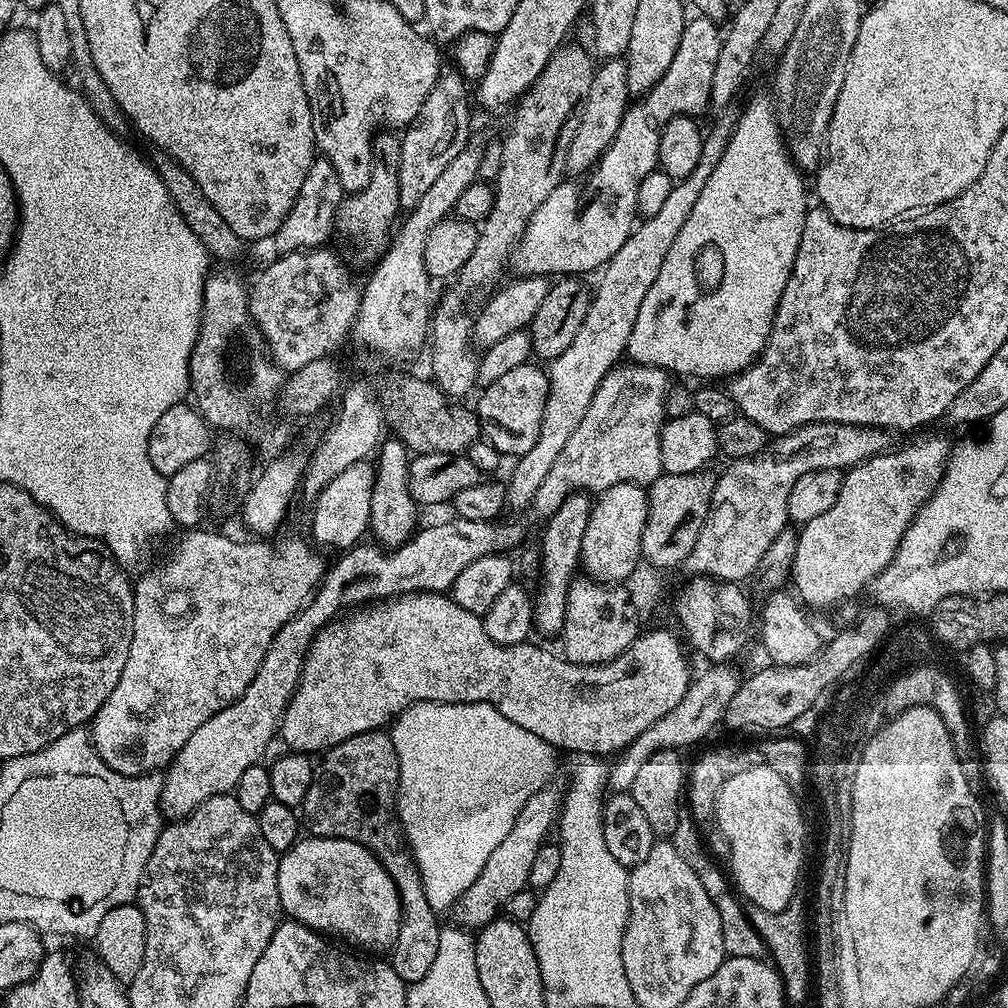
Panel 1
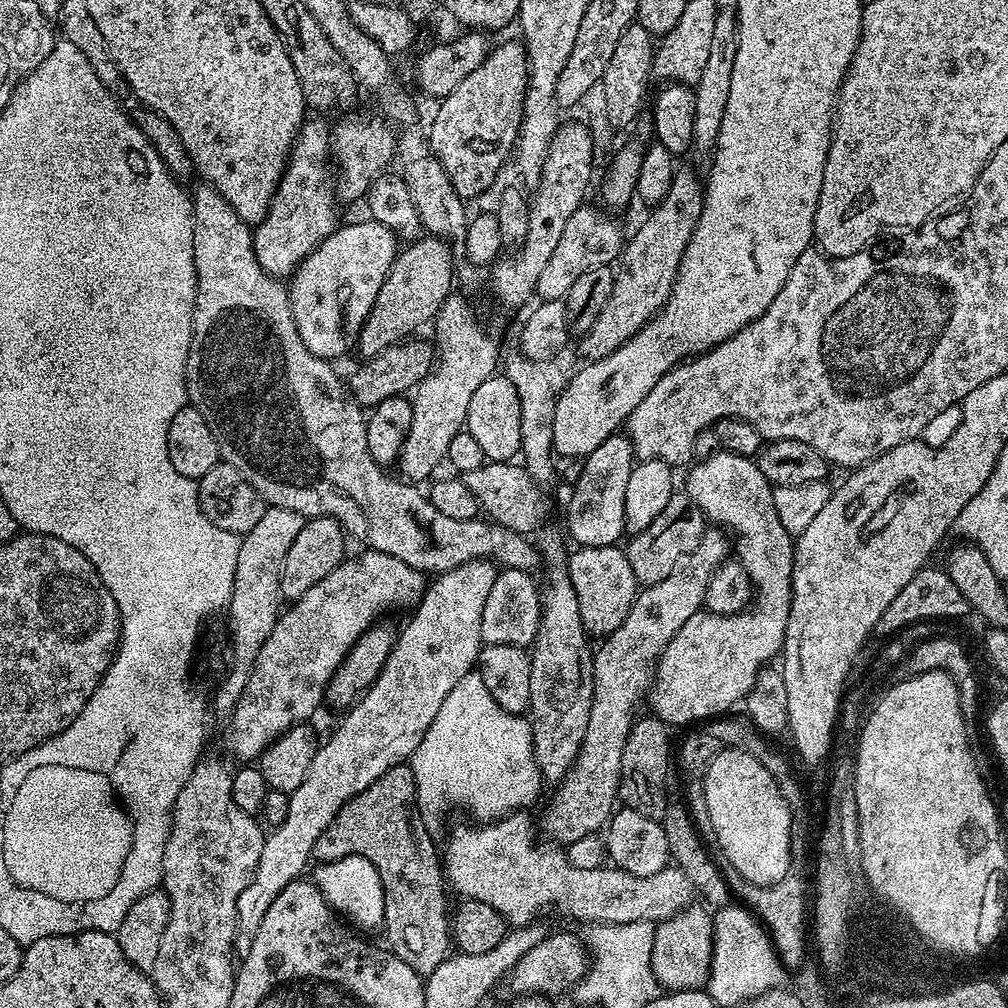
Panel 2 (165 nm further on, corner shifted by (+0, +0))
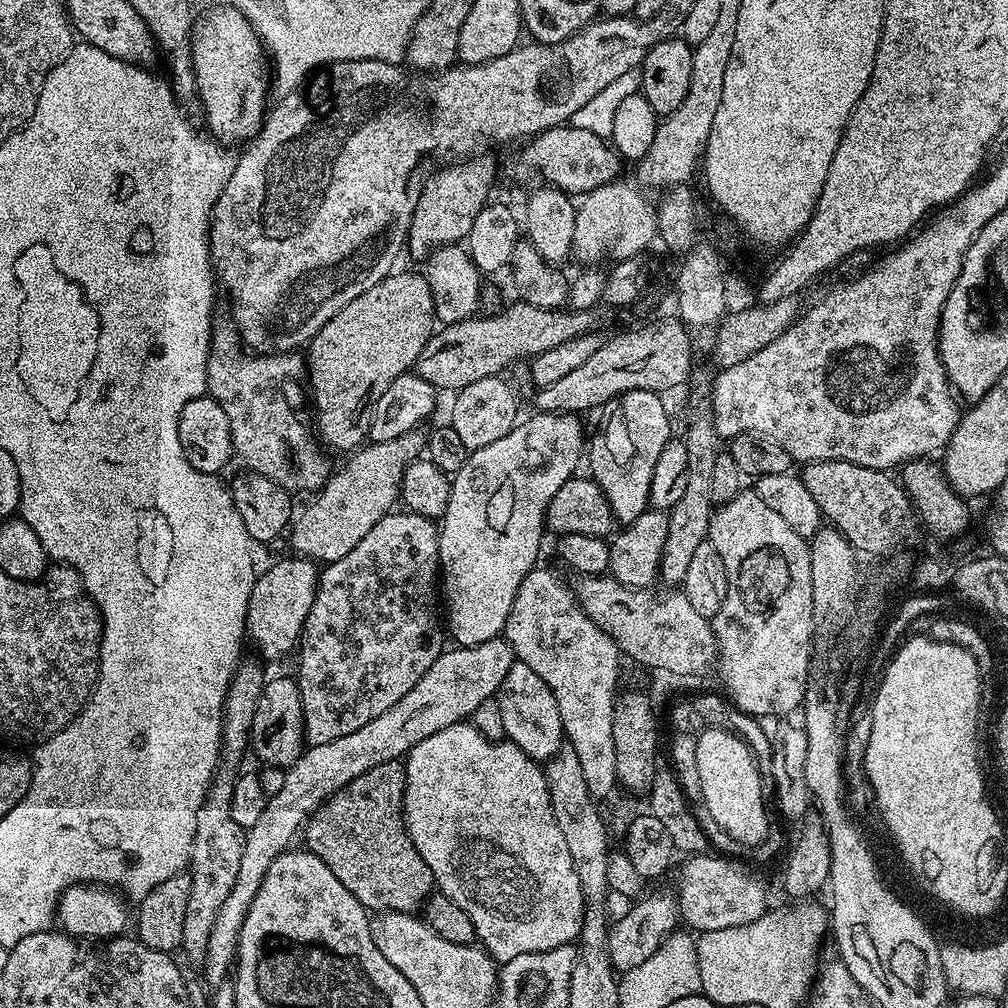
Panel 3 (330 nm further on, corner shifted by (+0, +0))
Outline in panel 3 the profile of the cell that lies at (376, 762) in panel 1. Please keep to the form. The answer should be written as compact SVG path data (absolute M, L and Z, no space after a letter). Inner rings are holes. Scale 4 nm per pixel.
M400 760L382 762L366 774L358 774L346 786L339 788L330 799L325 800L311 816L302 829L302 840L306 843L307 851L312 852L326 866L330 866L334 878L342 882L358 898L358 902L367 908L369 913L410 912L423 909L424 901L432 895L434 885L430 866L422 862L422 854L414 846L408 828L404 824L404 787L406 774Z

